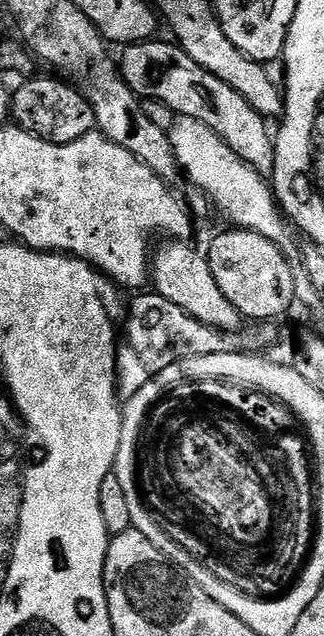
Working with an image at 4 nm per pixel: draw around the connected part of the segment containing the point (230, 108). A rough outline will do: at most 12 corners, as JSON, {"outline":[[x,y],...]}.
{"outline":[[130,44],[120,76],[210,126],[265,178],[269,121],[179,44]]}

